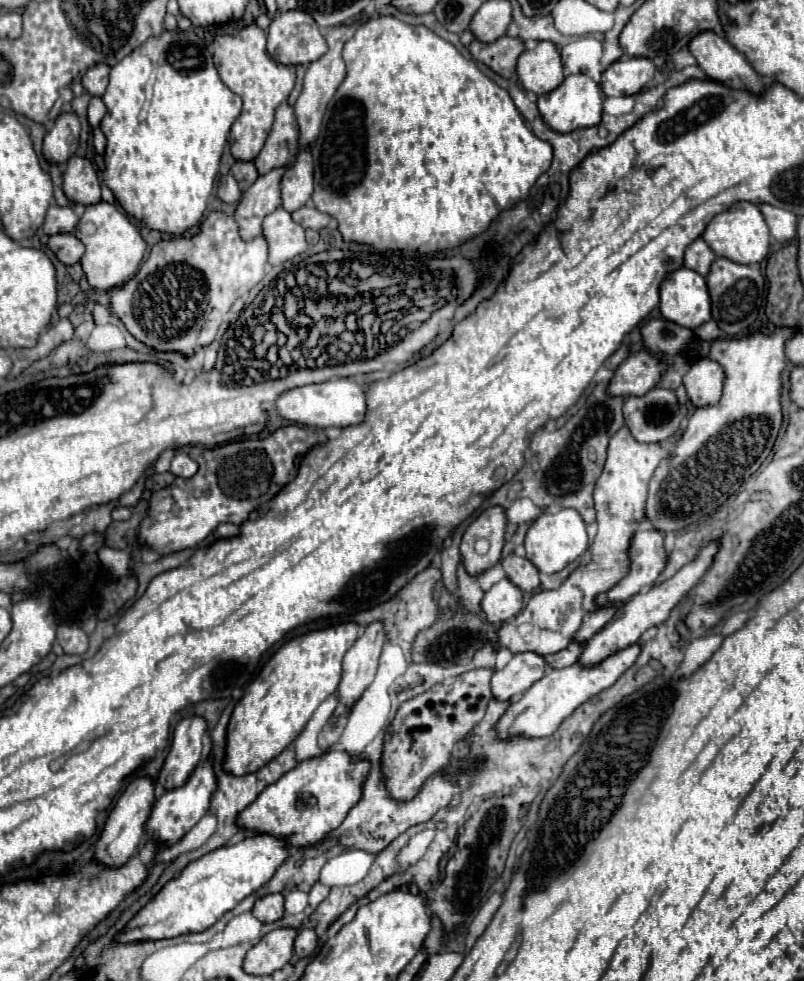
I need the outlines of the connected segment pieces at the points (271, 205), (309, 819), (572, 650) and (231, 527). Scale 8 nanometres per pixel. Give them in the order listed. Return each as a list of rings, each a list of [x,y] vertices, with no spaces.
[[[290,164],[258,176],[258,180],[244,192],[234,214],[236,222],[240,224],[240,236],[244,240],[252,240],[254,236],[262,234],[262,220],[282,204],[280,184],[288,168]]]
[[[330,750],[322,756],[300,762],[278,782],[270,784],[240,816],[238,824],[254,832],[266,832],[284,838],[290,846],[314,844],[336,830],[344,816],[358,804],[364,780],[372,764],[364,758],[352,760],[344,750]]]
[[[572,642],[568,648],[546,656],[546,660],[550,662],[552,668],[566,668],[566,666],[574,664],[580,658],[582,650],[584,650],[584,642]]]
[[[220,524],[214,532],[216,538],[232,538],[232,536],[238,536],[240,534],[240,528],[236,524]]]

